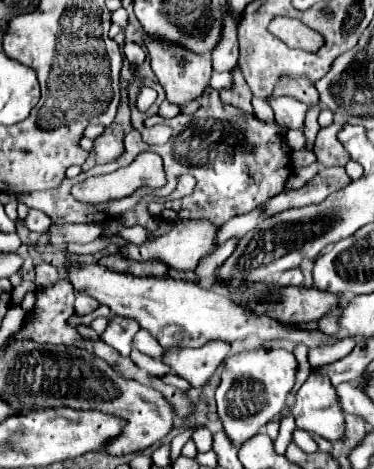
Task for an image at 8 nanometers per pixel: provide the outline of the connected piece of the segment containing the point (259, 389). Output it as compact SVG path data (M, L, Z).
M251 350L229 356L225 360L225 370L221 374L221 384L217 388L217 414L223 424L223 432L235 446L241 446L259 430L281 414L285 408L287 394L293 388L297 372L297 360L287 350Z

